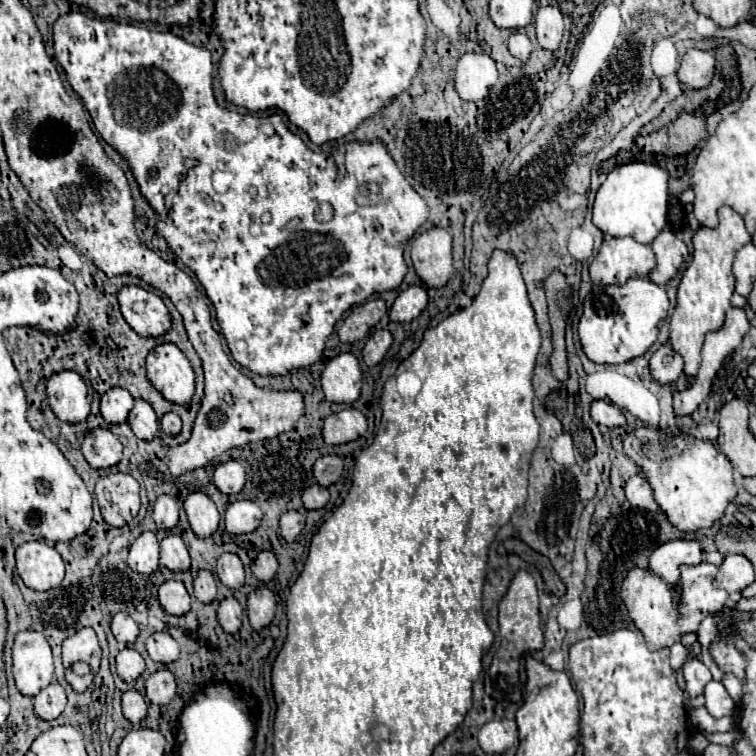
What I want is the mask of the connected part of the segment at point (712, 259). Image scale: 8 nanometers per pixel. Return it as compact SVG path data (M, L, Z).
M724 206L718 210L720 224L716 228L700 226L694 236L694 254L692 262L682 274L678 286L678 304L670 316L670 344L680 356L684 358L684 374L694 376L700 366L700 350L706 332L716 330L724 324L726 310L730 308L730 298L734 294L734 276L732 276L732 262L736 252L748 244L750 232L738 212Z

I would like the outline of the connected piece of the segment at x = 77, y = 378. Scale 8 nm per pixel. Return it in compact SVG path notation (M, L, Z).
M72 370L56 372L48 380L46 386L48 394L48 404L54 410L54 414L64 420L64 422L82 422L90 414L90 392L88 386L84 384L82 376Z

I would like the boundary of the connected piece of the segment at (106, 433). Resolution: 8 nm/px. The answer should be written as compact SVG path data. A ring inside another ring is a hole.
M94 428L86 432L82 454L92 468L110 468L122 458L122 442L108 428Z

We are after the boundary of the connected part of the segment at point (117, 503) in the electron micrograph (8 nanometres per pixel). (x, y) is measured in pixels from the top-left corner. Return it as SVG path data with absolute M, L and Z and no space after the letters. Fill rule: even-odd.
M112 472L96 482L96 498L102 518L110 526L126 526L134 520L140 508L140 484L132 474Z

